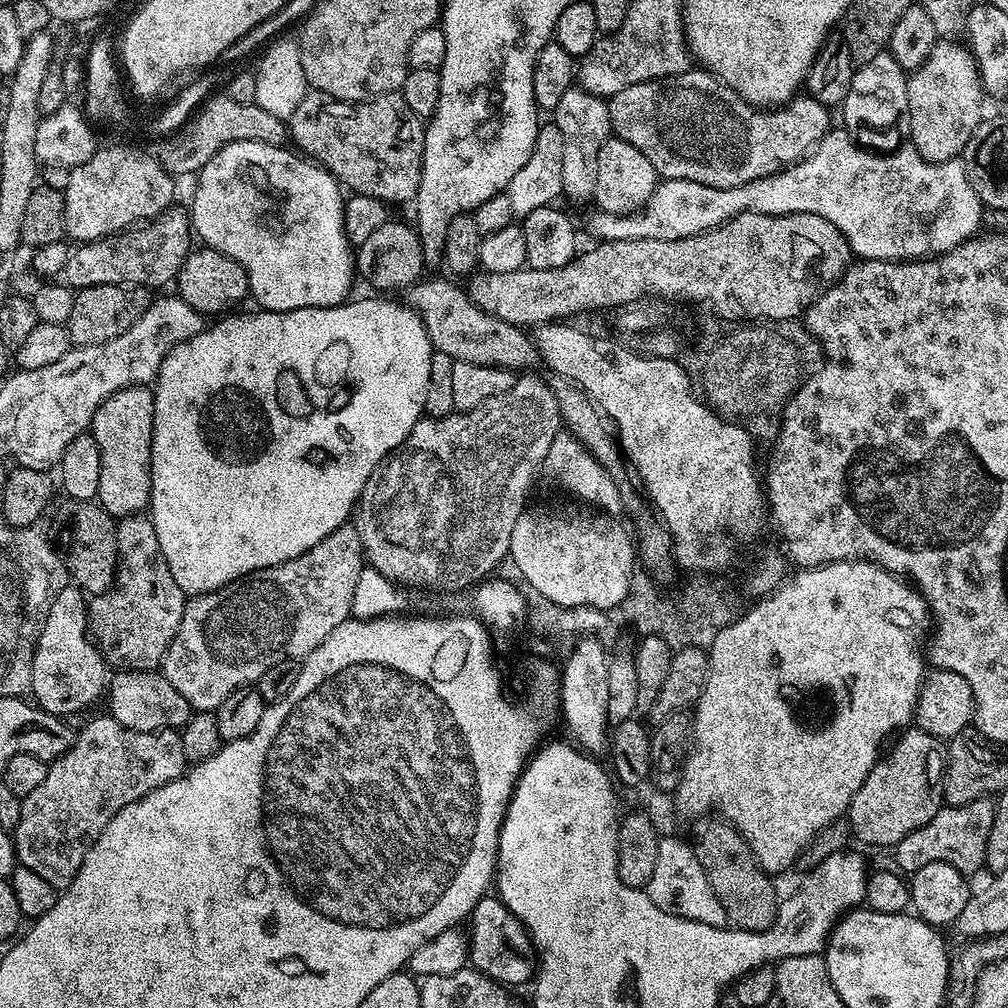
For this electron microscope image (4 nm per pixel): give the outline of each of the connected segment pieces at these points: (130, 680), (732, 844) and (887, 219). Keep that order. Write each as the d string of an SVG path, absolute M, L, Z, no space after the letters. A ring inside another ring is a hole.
M123 669L109 679L108 712L120 725L139 732L158 732L163 728L180 730L190 721L192 709L186 698L170 685L163 673Z
M700 818L695 824L696 857L714 894L718 894L718 902L722 902L722 910L726 910L728 924L751 932L766 930L771 926L778 907L778 895L776 896L775 890L772 889L773 877L756 863L750 846L742 838L742 834L727 820Z
M830 130L816 143L816 147L795 164L769 176L746 182L733 188L715 188L702 186L702 182L690 182L682 178L661 179L654 194L636 212L630 214L610 214L592 210L584 228L597 241L626 242L638 238L658 238L659 240L677 240L690 238L719 224L725 224L739 212L757 212L758 214L818 214L826 222L834 222L852 248L853 257L862 260L923 260L929 256L938 256L949 252L964 240L971 240L977 235L980 224L982 205L974 186L966 178L963 159L957 158L946 162L926 162L922 154L911 146L893 148L891 152L869 150L861 146L847 131ZM876 164L880 167L880 176L884 184L864 184L872 176ZM870 207L876 212L864 212Z

